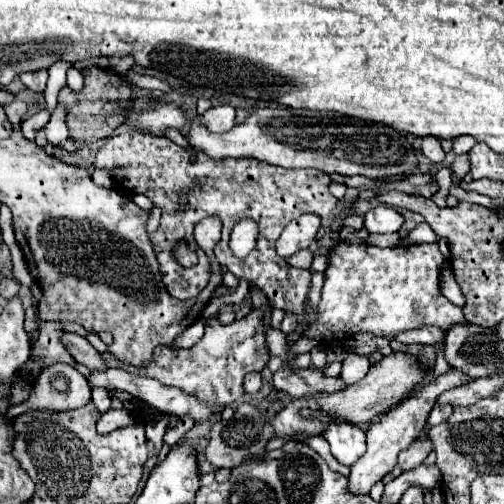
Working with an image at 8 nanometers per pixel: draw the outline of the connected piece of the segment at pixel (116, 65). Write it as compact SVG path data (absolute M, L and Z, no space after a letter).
M124 56L124 58L110 58L110 68L116 70L116 72L126 72L130 70L134 64L134 58L132 56Z

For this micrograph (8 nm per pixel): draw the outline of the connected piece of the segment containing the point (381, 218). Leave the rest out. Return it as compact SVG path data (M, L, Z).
M376 206L364 216L364 226L368 232L392 234L398 232L404 224L402 214L392 206Z

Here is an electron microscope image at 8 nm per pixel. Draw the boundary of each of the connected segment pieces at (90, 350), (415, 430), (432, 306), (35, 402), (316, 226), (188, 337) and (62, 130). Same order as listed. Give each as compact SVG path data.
M66 332L62 340L64 340L64 346L68 348L68 352L74 356L74 360L78 364L84 364L90 370L108 370L100 352L86 338L72 334L72 332Z
M450 368L446 374L434 378L430 384L422 386L416 394L412 394L410 398L402 400L396 408L392 408L388 414L384 414L380 418L380 422L376 424L370 424L368 430L366 430L366 444L368 444L368 450L366 454L352 466L352 472L350 472L350 480L348 480L348 490L352 494L368 494L370 488L382 480L388 472L392 472L392 468L396 466L396 460L398 460L398 454L402 450L406 450L406 446L410 446L410 442L414 442L420 432L424 430L426 426L426 418L432 410L432 406L436 404L436 398L446 392L446 390L452 390L456 386L462 386L466 382L472 382L466 374L462 374L460 370L454 370Z
M338 242L328 254L328 266L324 270L324 288L322 300L318 304L320 318L312 324L304 336L320 338L324 346L330 346L334 340L344 340L346 336L354 336L356 332L370 332L376 336L394 336L404 330L414 330L422 326L440 326L448 331L454 322L466 322L462 318L462 310L448 302L440 292L440 270L442 270L442 254L438 244L420 244L420 246L396 246L396 248L378 248L368 242Z
M52 364L42 370L28 400L8 409L4 419L10 421L30 410L76 410L90 400L90 384L76 368L68 364Z
M302 214L294 218L276 240L276 252L282 258L288 258L298 250L310 248L312 240L318 236L318 230L320 230L320 218L316 214Z
M198 320L194 322L192 326L188 326L176 340L174 340L174 346L176 348L192 348L204 334L204 322Z
M58 102L58 106L52 110L52 118L50 122L44 126L46 138L50 144L60 144L68 138L68 128L66 128L66 110L64 106Z

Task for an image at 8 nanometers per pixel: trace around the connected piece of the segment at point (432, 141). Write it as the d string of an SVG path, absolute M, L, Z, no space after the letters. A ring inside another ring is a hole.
M422 138L422 152L432 162L444 162L444 156L446 156L446 152L440 146L440 140L436 138Z

